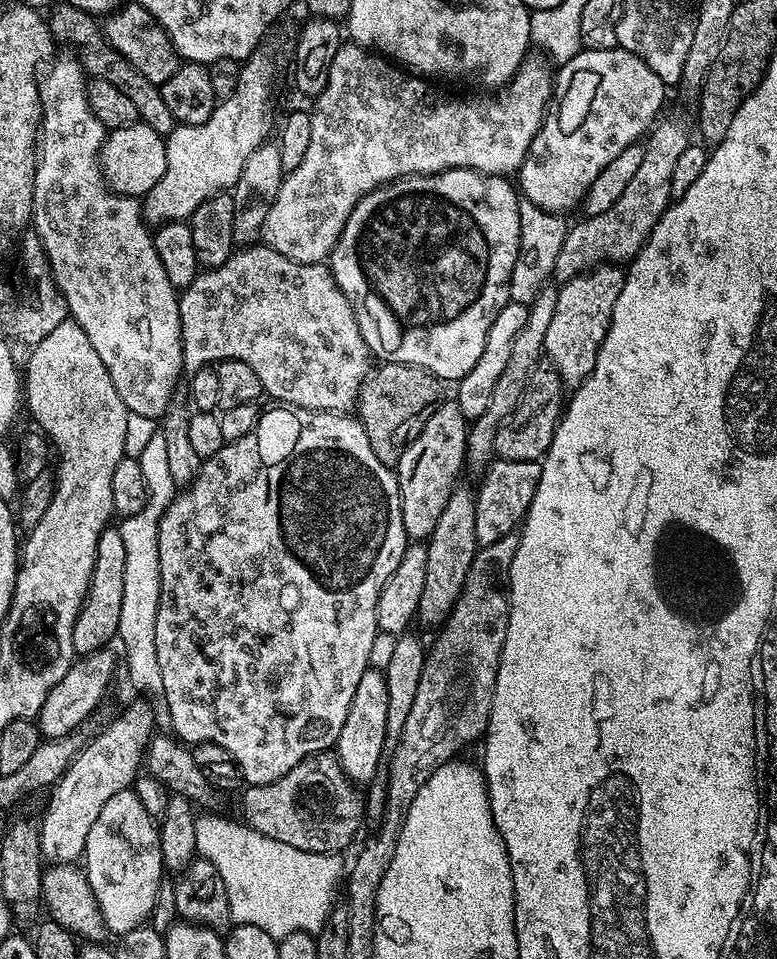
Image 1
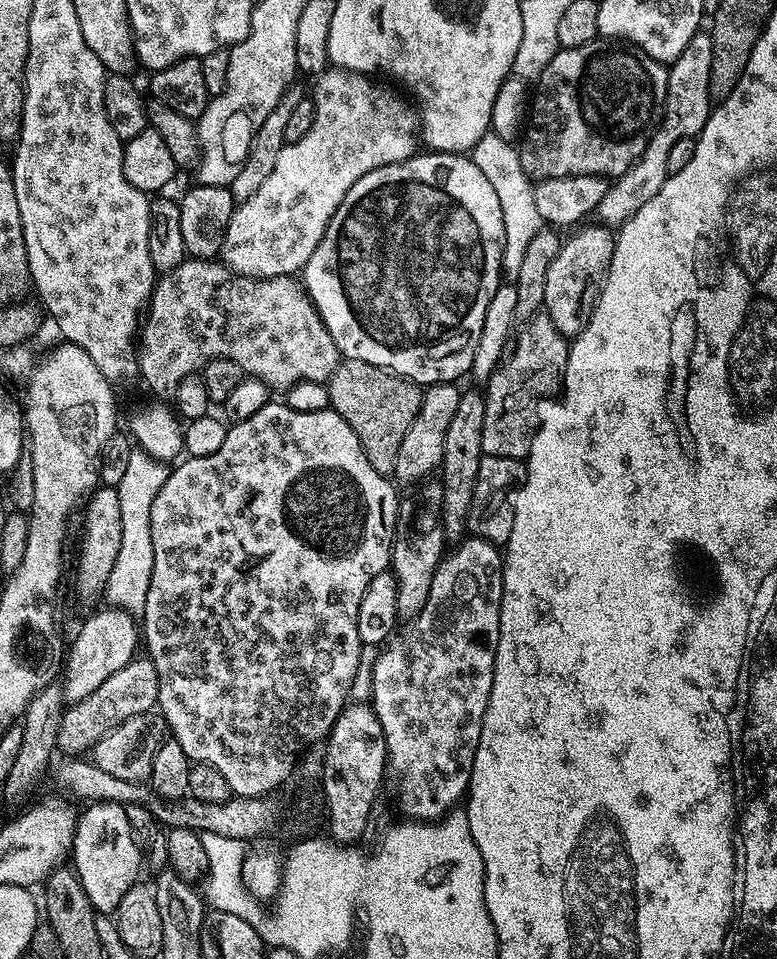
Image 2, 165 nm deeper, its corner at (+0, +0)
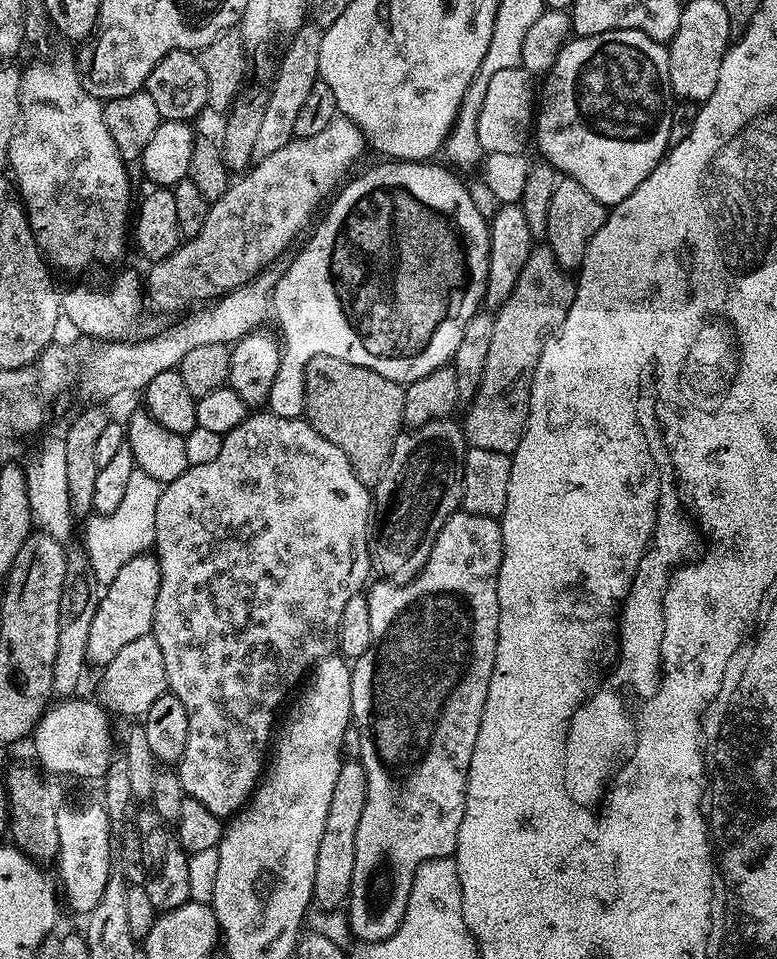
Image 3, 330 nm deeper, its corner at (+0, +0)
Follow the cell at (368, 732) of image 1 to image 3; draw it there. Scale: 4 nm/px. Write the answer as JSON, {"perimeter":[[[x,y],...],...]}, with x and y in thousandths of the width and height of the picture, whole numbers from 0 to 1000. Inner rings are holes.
{"perimeter":[[[444,791],[430,814],[430,828],[425,828],[425,845],[420,845],[420,865],[414,865],[414,878],[409,878],[409,899],[404,899],[404,928],[402,937],[417,949],[432,949],[447,940],[456,916],[456,874],[461,871],[461,856],[471,842],[471,803],[462,791]]]}

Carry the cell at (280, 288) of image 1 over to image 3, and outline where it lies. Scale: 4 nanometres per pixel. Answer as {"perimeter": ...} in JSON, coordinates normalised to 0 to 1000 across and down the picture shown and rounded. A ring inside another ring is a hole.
{"perimeter":[[[165,279],[154,284],[139,300],[112,300],[108,296],[98,296],[94,300],[81,301],[77,319],[80,330],[103,345],[108,352],[122,352],[126,356],[158,355],[169,351],[180,334],[180,320],[187,320],[188,304],[183,299],[183,288],[172,281]]]}

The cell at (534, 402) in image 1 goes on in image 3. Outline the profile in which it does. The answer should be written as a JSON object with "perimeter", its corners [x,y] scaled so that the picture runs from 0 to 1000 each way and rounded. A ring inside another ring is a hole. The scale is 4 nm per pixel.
{"perimeter":[[[704,257],[686,258],[682,269],[677,269],[677,275],[672,277],[672,284],[667,286],[667,294],[662,294],[662,302],[656,302],[656,311],[651,311],[651,315],[645,321],[637,322],[636,325],[636,349],[631,356],[631,365],[625,369],[625,384],[618,395],[618,401],[613,408],[613,412],[607,414],[605,420],[601,422],[602,431],[598,432],[597,438],[595,437],[595,445],[597,447],[598,460],[606,466],[619,467],[620,469],[641,469],[642,471],[660,472],[664,470],[667,461],[672,457],[674,452],[674,445],[680,439],[680,429],[682,428],[682,407],[685,406],[685,391],[687,386],[692,382],[692,373],[698,369],[698,361],[705,355],[705,351],[710,349],[716,343],[723,340],[723,336],[728,332],[728,327],[734,323],[736,313],[741,310],[741,298],[735,288],[727,281],[721,278],[721,274],[713,269],[709,259]]]}

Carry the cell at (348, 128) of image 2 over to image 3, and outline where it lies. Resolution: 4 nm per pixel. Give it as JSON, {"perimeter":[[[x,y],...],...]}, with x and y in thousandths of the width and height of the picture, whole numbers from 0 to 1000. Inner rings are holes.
{"perimeter":[[[434,120],[432,124],[425,127],[425,131],[404,140],[404,144],[387,146],[378,144],[372,150],[363,152],[363,156],[347,161],[347,165],[328,168],[313,182],[295,191],[291,202],[286,202],[286,206],[272,210],[265,231],[260,231],[260,240],[255,240],[252,246],[241,247],[227,263],[219,265],[219,269],[199,272],[192,278],[196,281],[192,282],[190,288],[188,284],[189,316],[207,321],[211,325],[221,325],[236,317],[272,315],[279,309],[290,309],[306,298],[322,294],[341,279],[354,276],[355,270],[375,257],[376,249],[391,237],[395,239],[403,233],[408,224],[407,216],[412,212],[416,214],[434,199],[435,193],[449,182],[448,174],[467,158],[471,158],[467,138],[447,122]]]}

